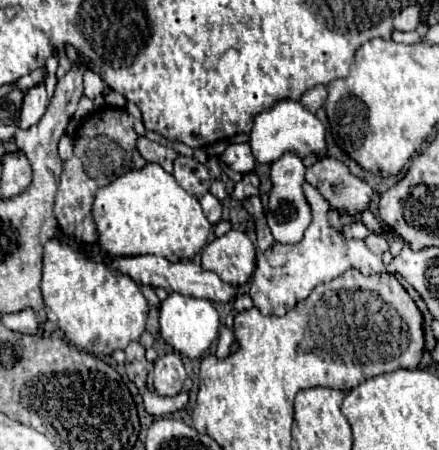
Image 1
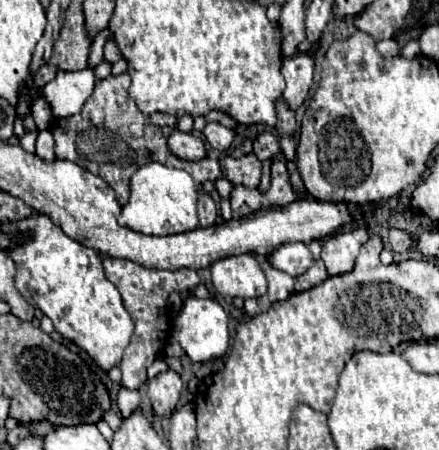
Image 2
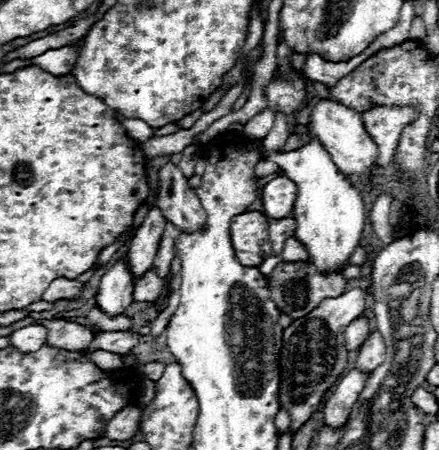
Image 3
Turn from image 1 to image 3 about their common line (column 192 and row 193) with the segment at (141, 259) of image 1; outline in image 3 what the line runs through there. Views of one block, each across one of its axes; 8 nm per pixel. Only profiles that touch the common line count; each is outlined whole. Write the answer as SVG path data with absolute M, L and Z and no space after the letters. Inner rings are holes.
M278 176L264 186L262 202L268 218L274 220L288 218L292 214L294 200L296 200L296 184L286 176Z

